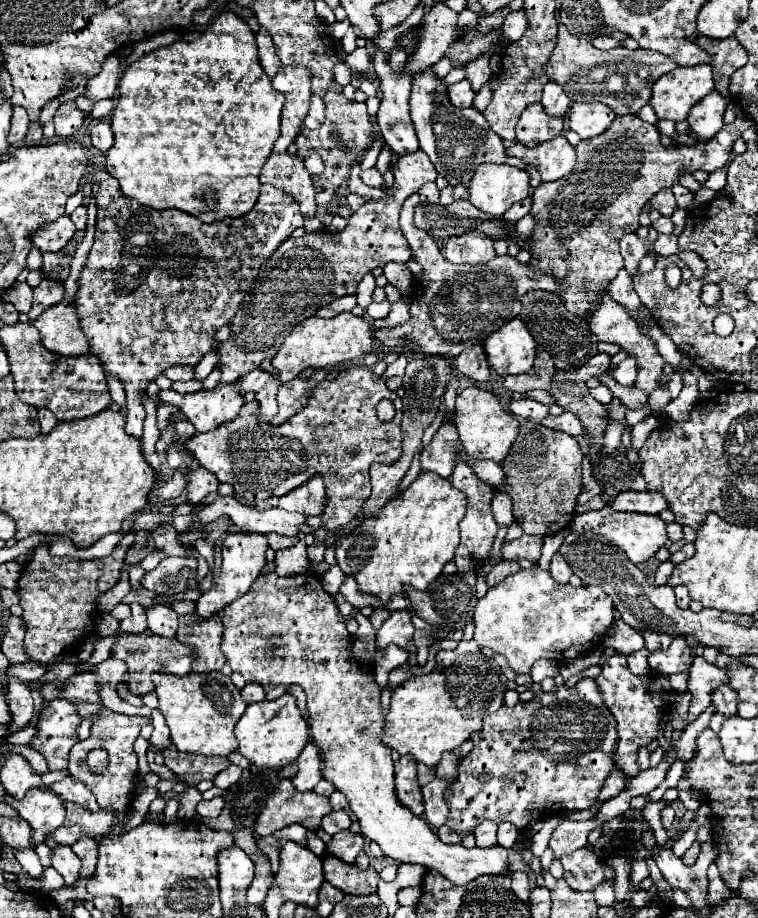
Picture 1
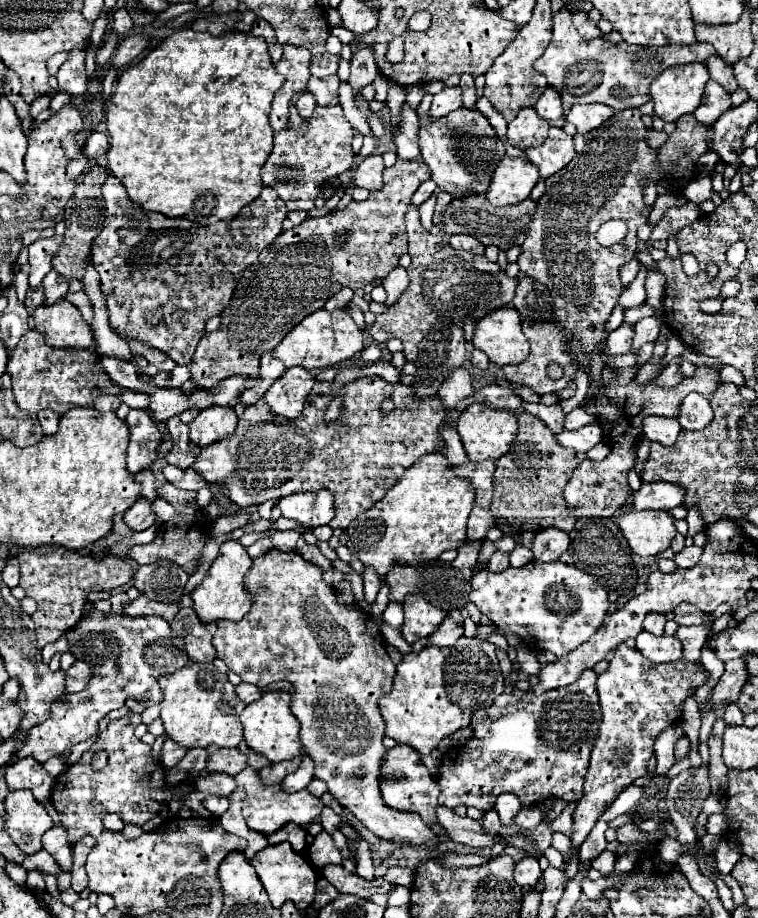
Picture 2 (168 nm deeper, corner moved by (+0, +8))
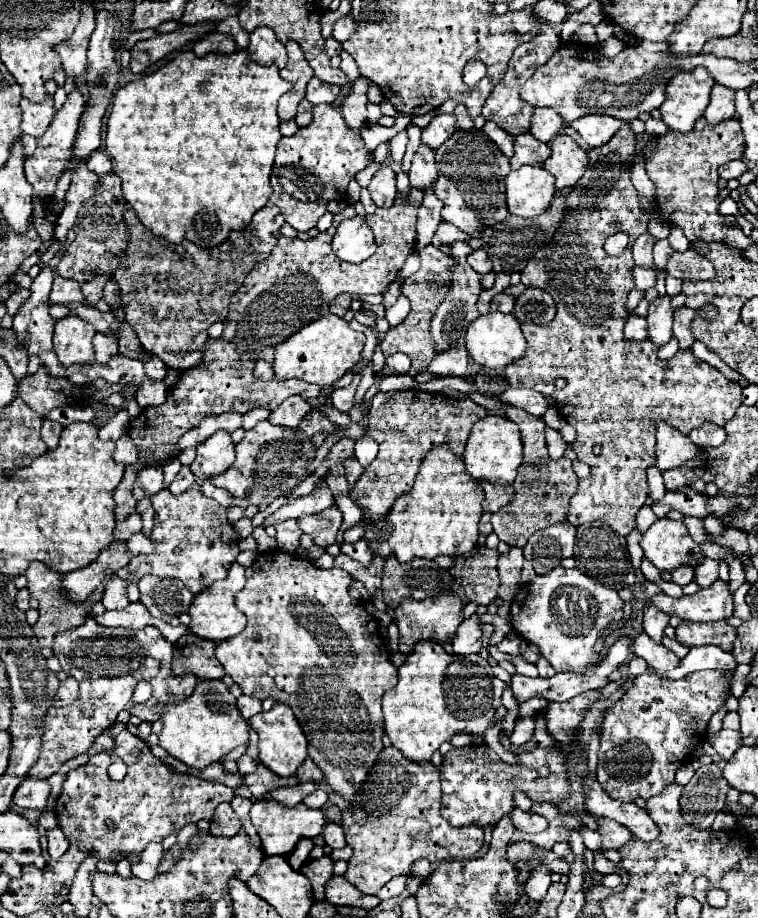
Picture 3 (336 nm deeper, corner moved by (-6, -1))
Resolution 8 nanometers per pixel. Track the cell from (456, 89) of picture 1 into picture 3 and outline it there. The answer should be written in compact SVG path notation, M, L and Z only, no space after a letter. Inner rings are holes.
M441 113L431 119L431 123L423 129L421 141L429 147L439 147L443 141L447 141L455 133L455 113Z

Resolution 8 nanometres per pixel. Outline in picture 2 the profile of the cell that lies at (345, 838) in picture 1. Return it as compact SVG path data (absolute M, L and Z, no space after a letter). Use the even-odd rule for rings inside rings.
M321 832L319 836L315 836L313 844L307 848L307 860L311 862L311 866L315 866L315 872L319 876L323 876L323 866L327 864L341 864L341 852L335 848L333 838L327 832Z

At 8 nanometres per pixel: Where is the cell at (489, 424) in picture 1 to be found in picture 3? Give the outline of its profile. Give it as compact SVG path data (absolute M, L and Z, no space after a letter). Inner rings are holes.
M487 415L487 417L479 419L469 433L469 441L467 441L467 447L463 453L463 461L465 461L467 473L475 479L483 477L483 479L489 479L491 483L497 483L497 485L511 483L515 479L517 467L521 463L519 427L501 415Z

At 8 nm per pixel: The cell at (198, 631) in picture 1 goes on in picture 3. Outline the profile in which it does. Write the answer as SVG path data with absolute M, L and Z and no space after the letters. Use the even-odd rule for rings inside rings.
M193 633L181 637L173 649L173 671L177 675L193 673L199 679L221 679L225 671L215 657L215 645L209 639L197 639Z

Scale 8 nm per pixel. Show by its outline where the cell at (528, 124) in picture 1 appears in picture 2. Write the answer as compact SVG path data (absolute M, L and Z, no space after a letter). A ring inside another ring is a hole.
M523 108L515 120L509 122L507 140L519 150L541 146L547 140L549 122L539 118L533 108Z

